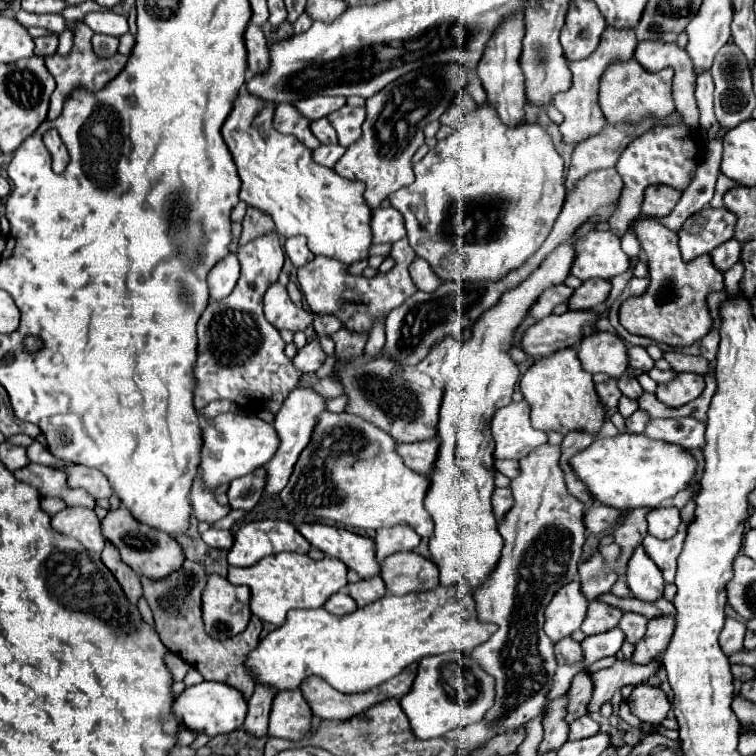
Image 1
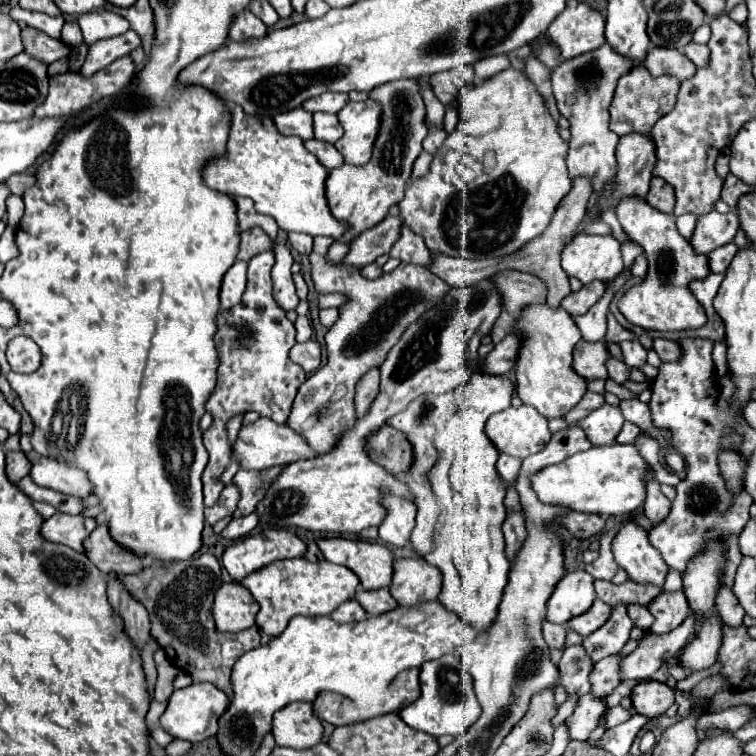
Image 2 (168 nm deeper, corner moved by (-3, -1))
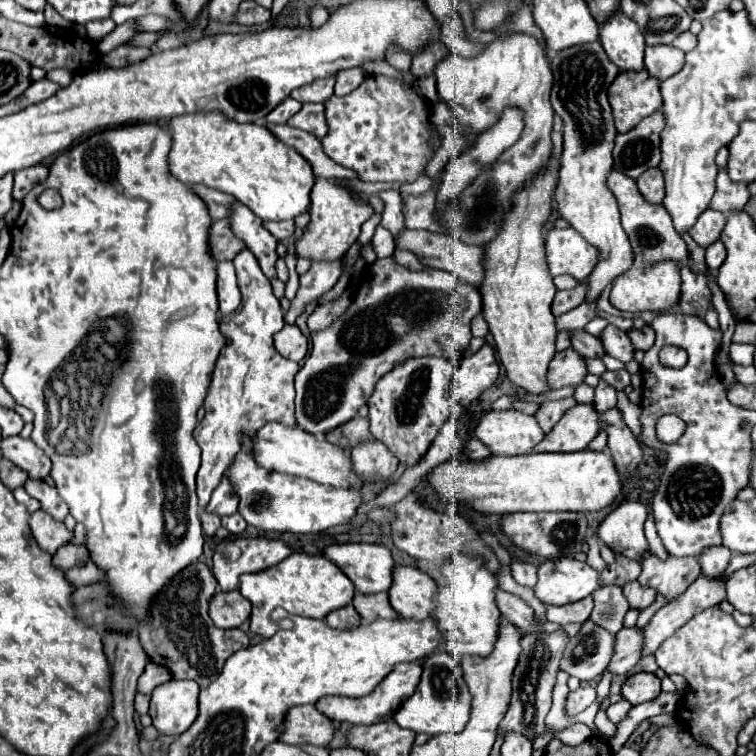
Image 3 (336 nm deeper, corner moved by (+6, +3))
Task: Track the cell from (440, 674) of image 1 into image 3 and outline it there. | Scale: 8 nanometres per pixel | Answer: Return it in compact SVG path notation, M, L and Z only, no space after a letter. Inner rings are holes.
M435 652L423 662L423 674L415 694L401 704L393 720L401 728L413 730L417 734L425 732L437 736L445 732L461 732L469 720L469 712L471 712L471 694L463 680L459 662L447 652Z

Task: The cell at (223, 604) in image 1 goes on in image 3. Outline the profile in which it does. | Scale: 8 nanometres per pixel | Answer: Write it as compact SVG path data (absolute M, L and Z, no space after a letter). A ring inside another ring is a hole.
M239 590L217 592L209 604L209 616L217 628L237 628L251 614L251 602Z

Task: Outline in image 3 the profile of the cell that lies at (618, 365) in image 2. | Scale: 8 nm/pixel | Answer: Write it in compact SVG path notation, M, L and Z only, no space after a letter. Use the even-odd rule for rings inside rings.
M579 330L573 334L571 338L571 346L575 348L575 352L579 352L583 358L603 358L605 356L605 348L601 344L599 338L591 336L585 330Z

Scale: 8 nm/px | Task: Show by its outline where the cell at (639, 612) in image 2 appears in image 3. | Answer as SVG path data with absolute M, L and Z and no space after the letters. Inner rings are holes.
M637 580L627 582L623 586L623 594L629 602L629 608L639 610L639 612L643 612L647 606L651 606L657 596L657 592L653 592L653 588L641 588L641 584L637 584Z

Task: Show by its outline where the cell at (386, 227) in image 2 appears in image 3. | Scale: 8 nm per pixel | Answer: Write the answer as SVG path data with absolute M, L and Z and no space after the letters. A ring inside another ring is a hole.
M343 258L333 260L333 262L325 262L325 260L315 262L309 268L309 272L305 272L301 276L297 296L295 296L295 300L291 302L291 308L285 314L285 322L293 324L295 318L303 312L303 306L307 302L313 302L313 300L317 302L323 292L331 290L337 284L337 280L343 274L343 270L345 270L345 260Z

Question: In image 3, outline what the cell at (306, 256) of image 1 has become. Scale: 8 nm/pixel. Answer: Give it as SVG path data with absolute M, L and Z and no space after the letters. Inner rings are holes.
M281 220L281 222L265 222L263 224L277 240L291 238L295 234L295 222L293 220Z

